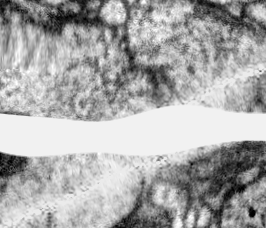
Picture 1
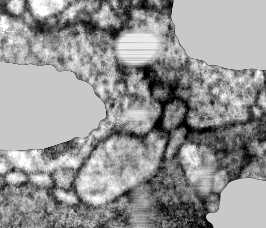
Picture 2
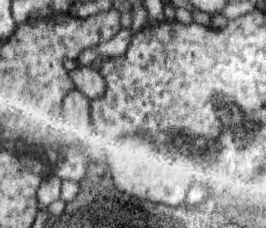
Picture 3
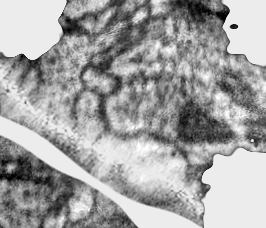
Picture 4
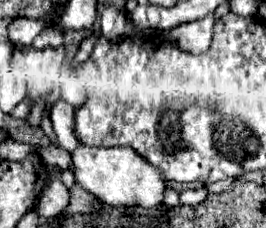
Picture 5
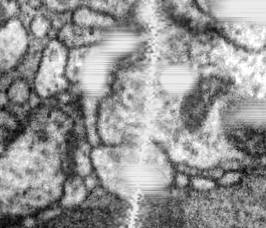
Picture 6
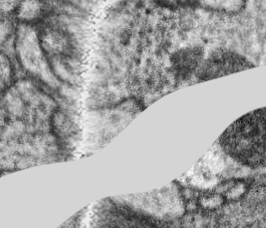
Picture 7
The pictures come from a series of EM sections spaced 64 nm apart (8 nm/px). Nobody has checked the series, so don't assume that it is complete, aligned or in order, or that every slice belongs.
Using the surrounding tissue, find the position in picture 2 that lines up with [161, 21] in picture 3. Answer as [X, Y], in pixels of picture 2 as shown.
[96, 24]

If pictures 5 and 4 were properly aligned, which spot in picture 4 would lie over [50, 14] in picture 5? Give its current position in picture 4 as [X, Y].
[85, 6]

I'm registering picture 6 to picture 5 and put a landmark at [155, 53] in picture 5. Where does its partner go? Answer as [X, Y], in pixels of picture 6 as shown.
[209, 39]

